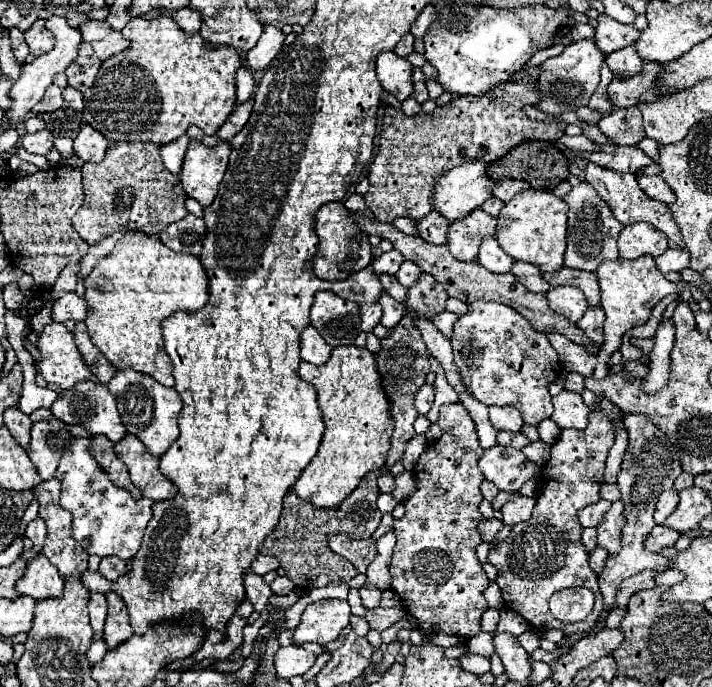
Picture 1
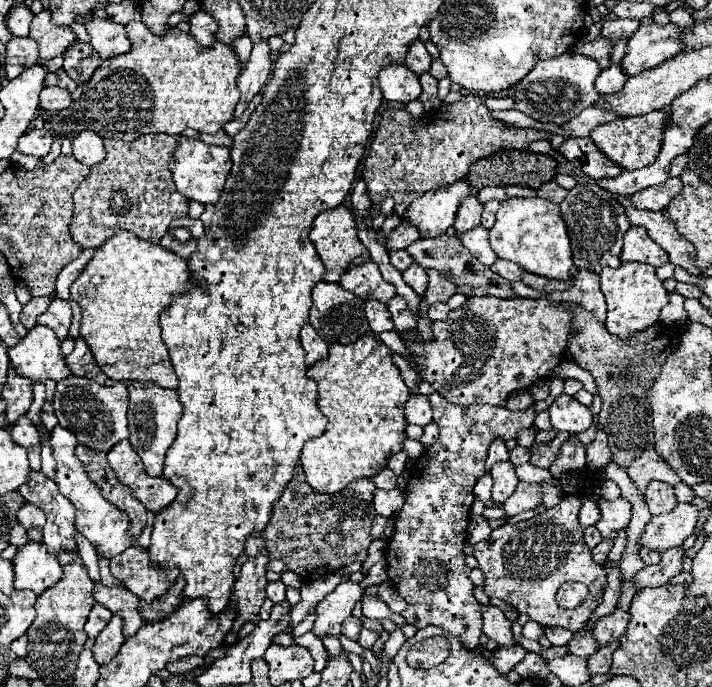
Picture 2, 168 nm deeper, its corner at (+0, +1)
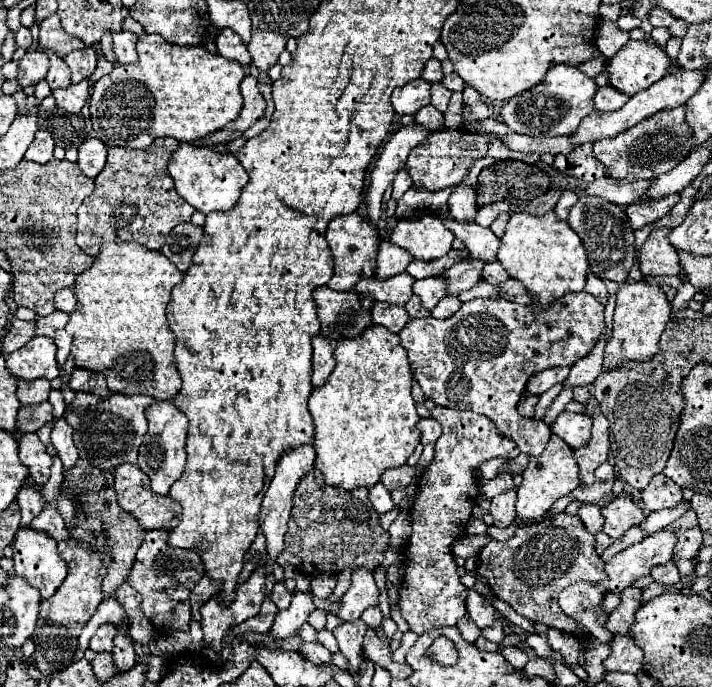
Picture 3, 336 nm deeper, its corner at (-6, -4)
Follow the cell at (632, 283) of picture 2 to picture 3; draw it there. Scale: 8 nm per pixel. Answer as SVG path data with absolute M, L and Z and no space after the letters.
M645 279L635 283L621 283L617 289L617 305L613 315L613 337L605 345L602 370L611 371L621 362L633 360L648 361L659 351L659 337L671 319L671 303L659 285L647 283Z

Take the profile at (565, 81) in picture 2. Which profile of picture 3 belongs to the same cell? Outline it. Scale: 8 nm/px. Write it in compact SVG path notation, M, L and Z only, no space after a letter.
M559 63L547 71L543 83L537 83L535 87L509 99L501 107L499 115L517 133L547 135L547 137L569 135L579 127L581 119L593 111L595 93L597 93L597 83L593 77L587 77L577 67Z

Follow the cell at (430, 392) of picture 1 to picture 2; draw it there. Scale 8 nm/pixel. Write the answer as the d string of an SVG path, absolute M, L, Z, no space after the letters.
M411 394L405 404L405 418L409 424L417 424L421 428L427 426L433 420L429 398L423 394Z

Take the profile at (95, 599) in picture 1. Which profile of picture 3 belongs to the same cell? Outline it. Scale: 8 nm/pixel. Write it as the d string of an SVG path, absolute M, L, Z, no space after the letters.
M103 623L97 633L89 641L89 649L93 651L111 651L113 649L113 637L115 637L115 627L111 623Z

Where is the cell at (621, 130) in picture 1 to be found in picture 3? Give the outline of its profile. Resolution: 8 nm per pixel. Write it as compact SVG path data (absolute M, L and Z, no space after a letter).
M685 107L665 109L645 119L643 123L619 133L613 139L599 139L593 143L595 157L607 167L607 175L615 179L655 179L671 171L691 151L691 129L685 123Z

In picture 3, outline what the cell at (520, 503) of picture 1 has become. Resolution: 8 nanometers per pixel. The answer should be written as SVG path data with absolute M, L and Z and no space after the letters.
M551 435L547 449L537 457L529 457L529 467L523 471L523 485L517 489L517 517L519 519L543 517L559 497L569 495L579 485L577 471L579 467L573 459L573 449L567 447L567 443L563 443L563 439L559 439L557 435Z

